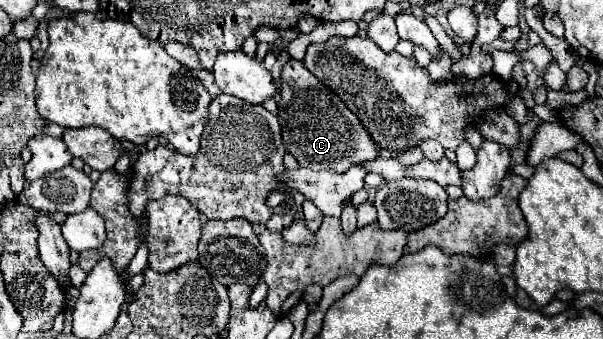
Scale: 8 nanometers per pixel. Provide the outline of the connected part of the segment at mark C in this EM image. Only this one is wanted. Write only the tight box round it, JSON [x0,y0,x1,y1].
[279,58,379,172]

